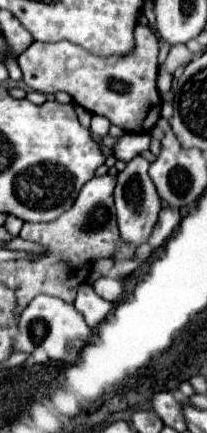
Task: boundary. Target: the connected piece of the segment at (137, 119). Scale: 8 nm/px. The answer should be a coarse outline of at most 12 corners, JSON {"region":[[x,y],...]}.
{"region":[[136,27],[126,57],[32,43],[24,83],[66,91],[128,133],[160,119],[158,41]]}

